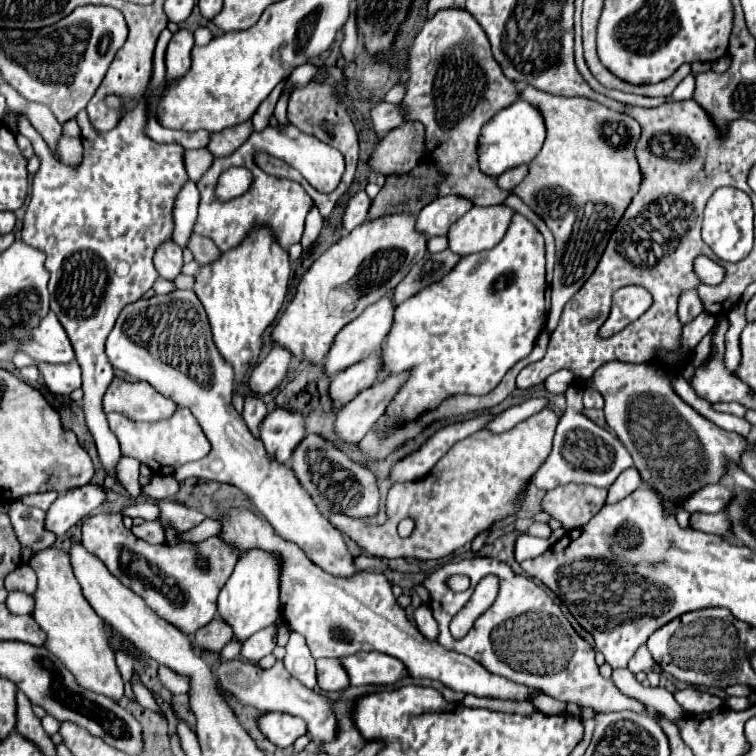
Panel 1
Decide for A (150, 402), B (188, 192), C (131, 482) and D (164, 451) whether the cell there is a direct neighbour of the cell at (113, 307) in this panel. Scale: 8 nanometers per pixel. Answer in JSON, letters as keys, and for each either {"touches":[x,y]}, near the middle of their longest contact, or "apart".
{"A":{"touches":[103,395]},"B":{"touches":[173,209]},"C":{"touches":[116,464]},"D":{"touches":[113,434]}}

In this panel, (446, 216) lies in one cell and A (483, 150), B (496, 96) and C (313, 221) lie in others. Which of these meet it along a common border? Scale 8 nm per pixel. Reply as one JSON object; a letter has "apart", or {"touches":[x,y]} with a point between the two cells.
{"A":"apart","B":{"touches":[458,195]},"C":"apart"}

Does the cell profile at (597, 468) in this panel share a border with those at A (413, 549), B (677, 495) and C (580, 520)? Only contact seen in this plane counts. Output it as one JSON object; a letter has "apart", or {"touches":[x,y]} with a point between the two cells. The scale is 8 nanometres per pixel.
{"A":{"touches":[550,450]},"B":{"touches":[622,443]},"C":{"touches":[577,484]}}

